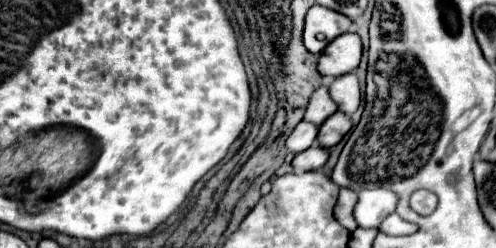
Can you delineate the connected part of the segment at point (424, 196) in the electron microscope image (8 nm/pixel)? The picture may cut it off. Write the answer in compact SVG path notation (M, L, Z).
M418 190L418 192L414 192L412 198L410 198L412 210L418 212L418 214L422 214L422 216L432 214L434 208L436 208L436 204L438 204L436 194L432 194L432 192L428 192L428 190Z

